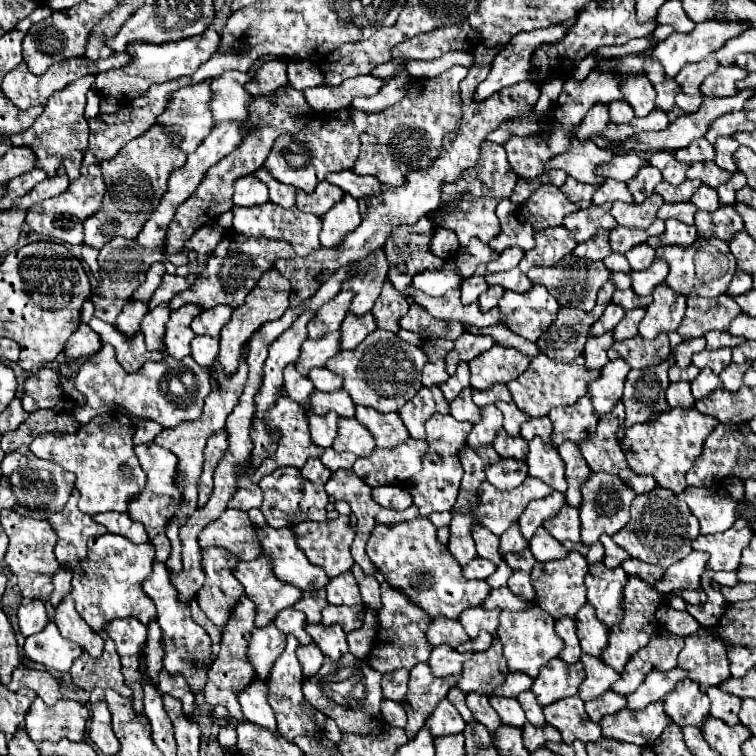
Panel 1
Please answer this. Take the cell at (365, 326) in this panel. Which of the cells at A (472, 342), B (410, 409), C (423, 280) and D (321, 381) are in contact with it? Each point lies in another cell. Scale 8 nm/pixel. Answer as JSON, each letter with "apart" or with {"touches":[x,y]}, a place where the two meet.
{"A":"apart","B":"apart","C":"apart","D":"apart"}

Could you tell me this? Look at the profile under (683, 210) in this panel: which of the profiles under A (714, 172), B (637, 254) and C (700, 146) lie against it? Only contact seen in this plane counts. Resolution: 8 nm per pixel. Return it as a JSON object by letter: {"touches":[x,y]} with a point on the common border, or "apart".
{"A":"apart","B":"apart","C":"apart"}

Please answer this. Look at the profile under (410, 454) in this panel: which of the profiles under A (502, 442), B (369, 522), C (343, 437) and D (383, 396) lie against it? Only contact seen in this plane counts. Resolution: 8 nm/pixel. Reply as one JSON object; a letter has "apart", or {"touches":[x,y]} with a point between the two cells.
{"A":"apart","B":{"touches":[361,478]},"C":{"touches":[369,454]},"D":"apart"}

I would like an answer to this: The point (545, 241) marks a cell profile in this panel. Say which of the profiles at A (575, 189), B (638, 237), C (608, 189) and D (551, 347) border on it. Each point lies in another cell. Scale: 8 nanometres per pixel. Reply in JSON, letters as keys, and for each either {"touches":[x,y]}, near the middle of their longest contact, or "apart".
{"A":"apart","B":"apart","C":"apart","D":"apart"}

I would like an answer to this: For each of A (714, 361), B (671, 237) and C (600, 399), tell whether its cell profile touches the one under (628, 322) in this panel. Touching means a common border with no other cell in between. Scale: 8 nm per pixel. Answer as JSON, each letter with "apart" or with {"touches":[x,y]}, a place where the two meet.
{"A":"apart","B":"apart","C":"apart"}

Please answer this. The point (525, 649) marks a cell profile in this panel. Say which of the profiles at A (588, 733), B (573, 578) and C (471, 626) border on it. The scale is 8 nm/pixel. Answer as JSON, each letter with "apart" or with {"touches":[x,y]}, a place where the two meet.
{"A":"apart","B":{"touches":[544,610]},"C":{"touches":[498,621]}}

